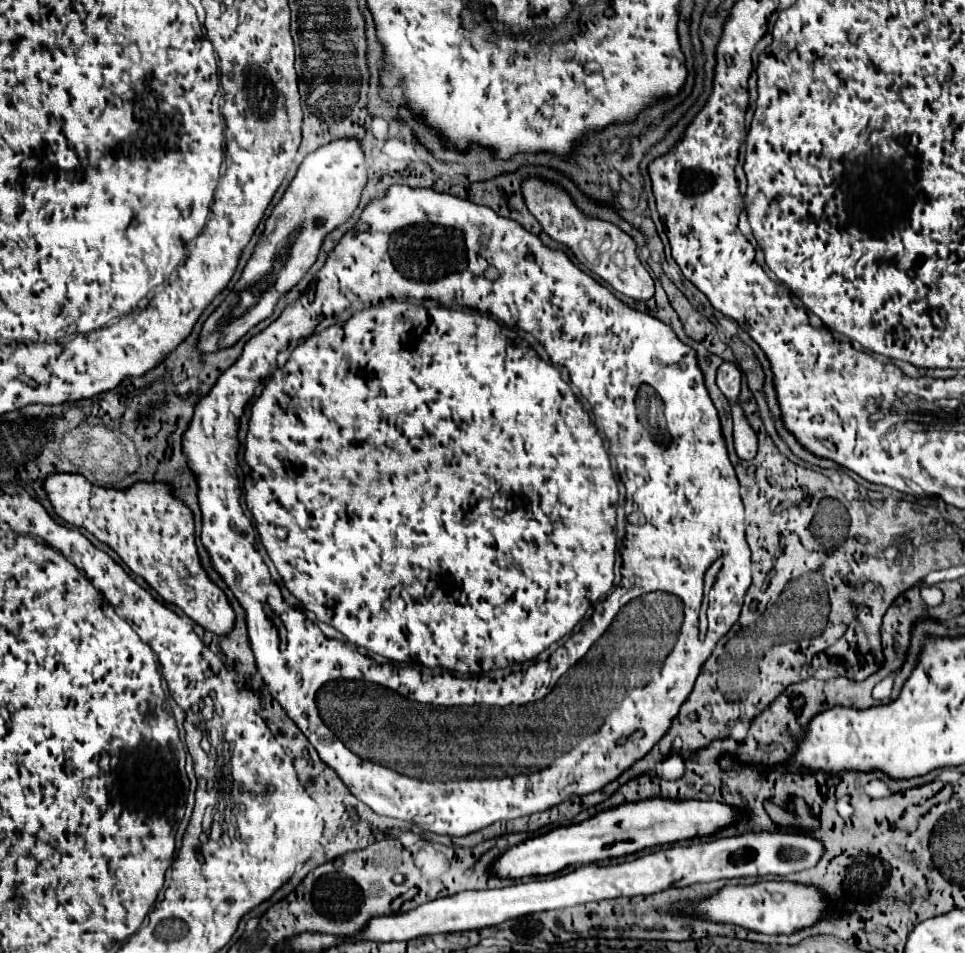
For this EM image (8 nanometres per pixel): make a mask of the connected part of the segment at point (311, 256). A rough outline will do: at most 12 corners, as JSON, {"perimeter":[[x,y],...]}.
{"perimeter":[[357,139],[305,157],[197,351],[235,345],[367,185]]}

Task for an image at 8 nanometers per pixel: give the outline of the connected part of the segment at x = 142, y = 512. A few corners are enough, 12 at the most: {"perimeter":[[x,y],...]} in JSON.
{"perimeter":[[45,479],[61,519],[107,543],[203,629],[235,613],[165,483]]}

